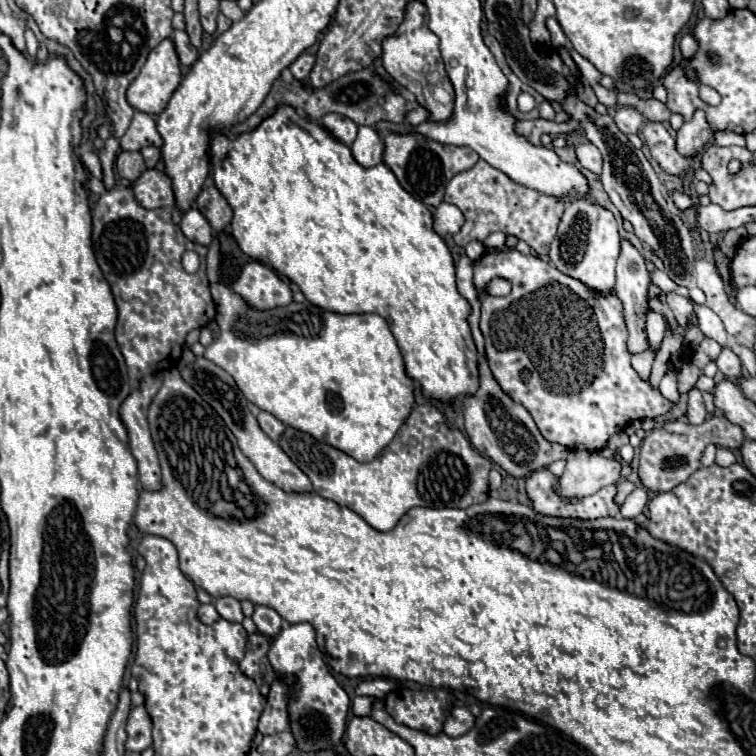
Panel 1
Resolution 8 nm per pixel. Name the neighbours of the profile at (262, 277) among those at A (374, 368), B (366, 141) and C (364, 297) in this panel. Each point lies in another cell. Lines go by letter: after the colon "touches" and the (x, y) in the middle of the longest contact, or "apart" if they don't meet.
A: touches (257, 307)
B: apart
C: touches (266, 265)

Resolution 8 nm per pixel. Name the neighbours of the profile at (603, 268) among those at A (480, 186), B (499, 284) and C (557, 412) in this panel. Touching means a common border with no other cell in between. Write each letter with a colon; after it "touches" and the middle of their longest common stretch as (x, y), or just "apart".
A: touches (556, 229)
B: apart
C: touches (577, 279)

